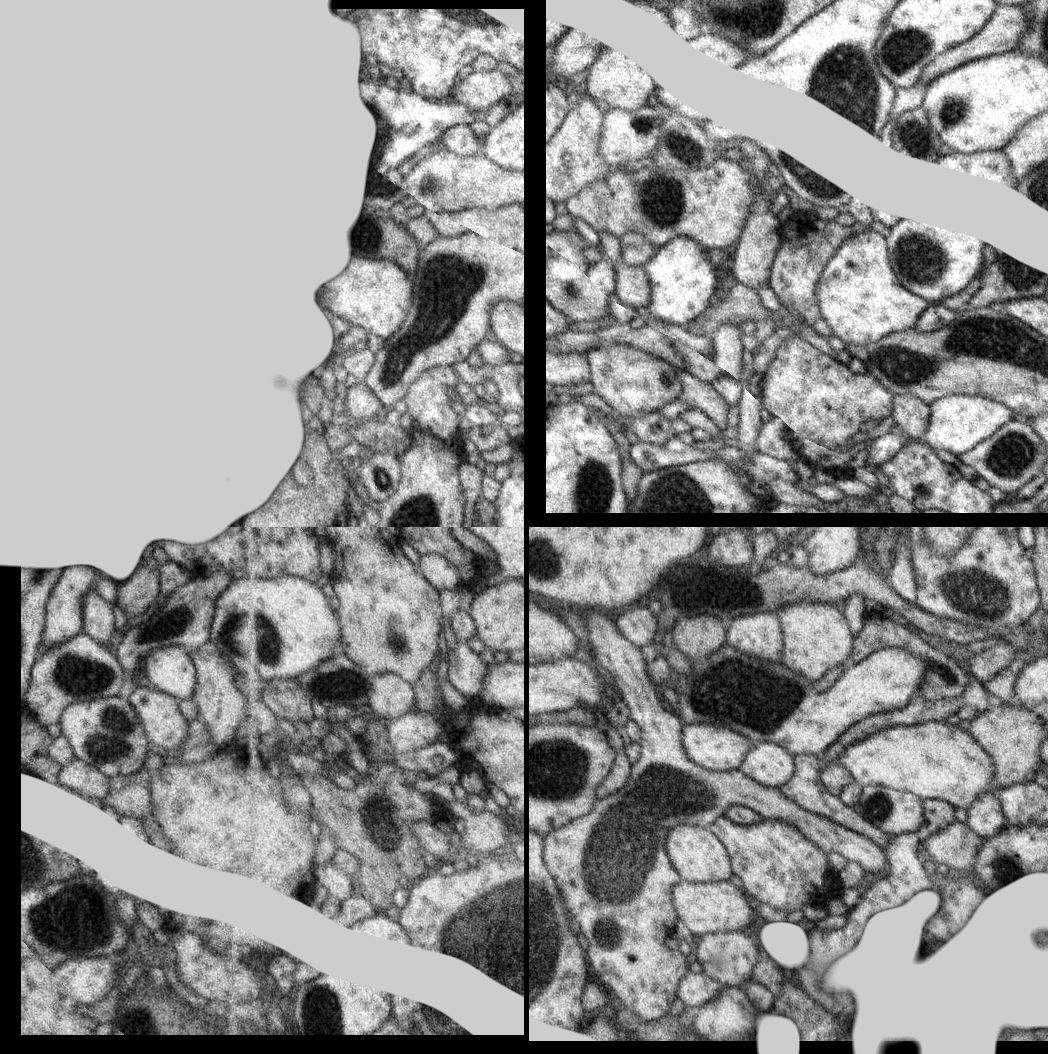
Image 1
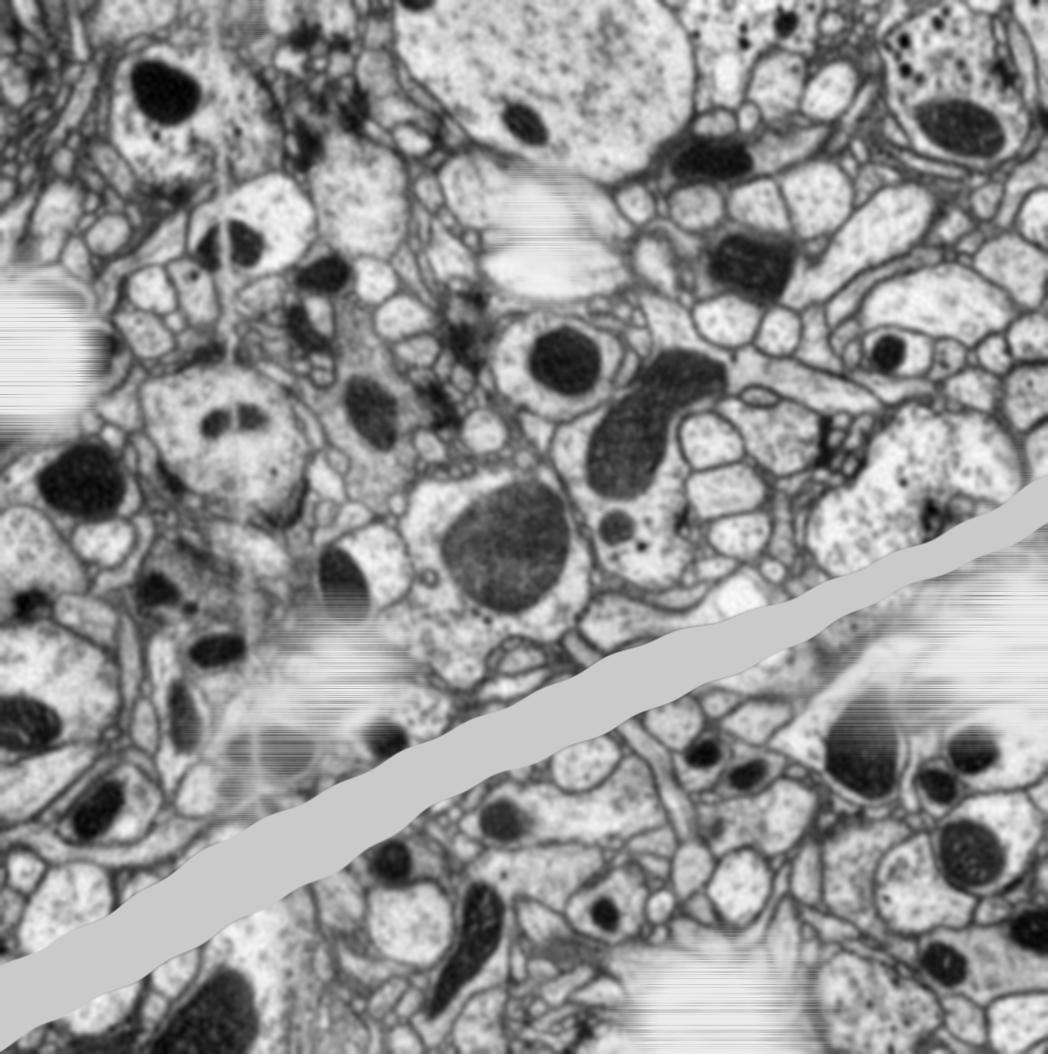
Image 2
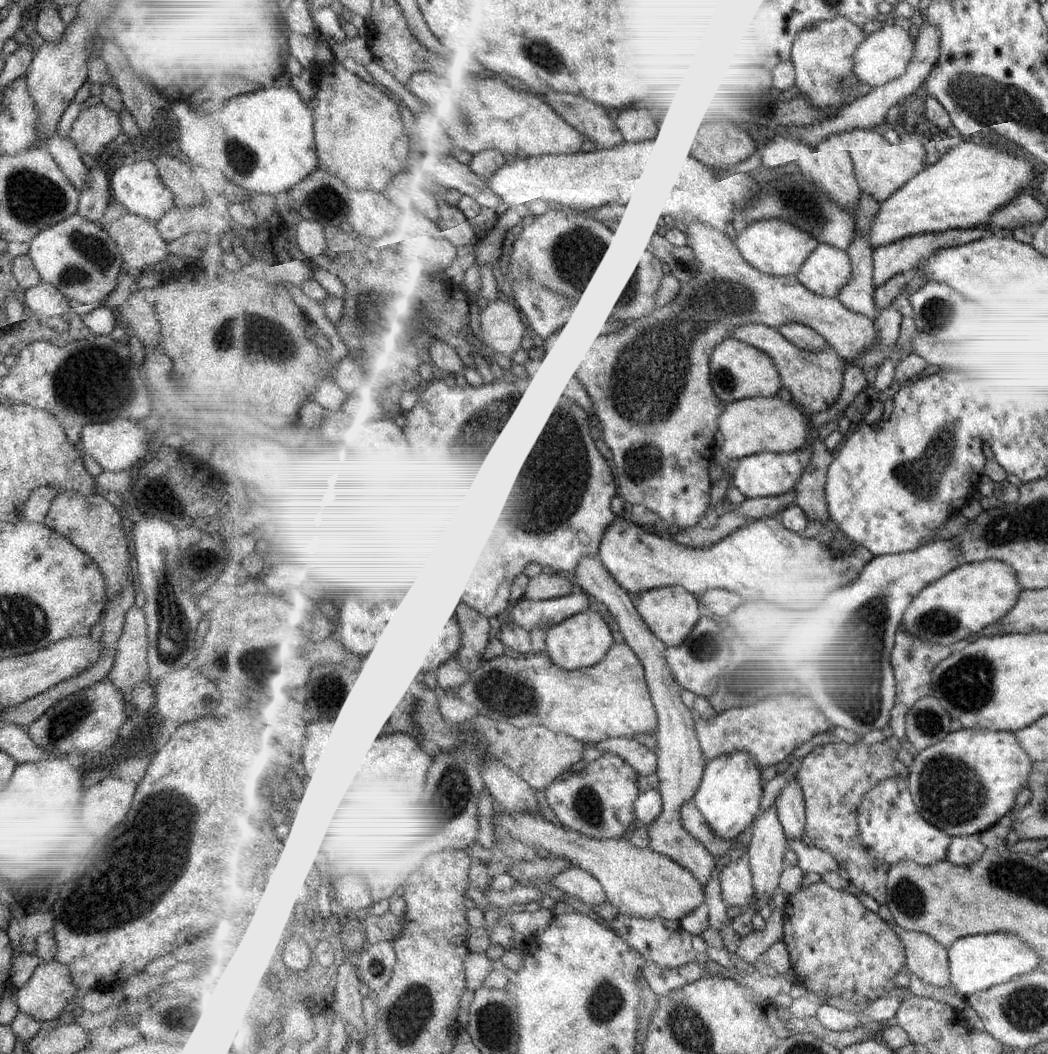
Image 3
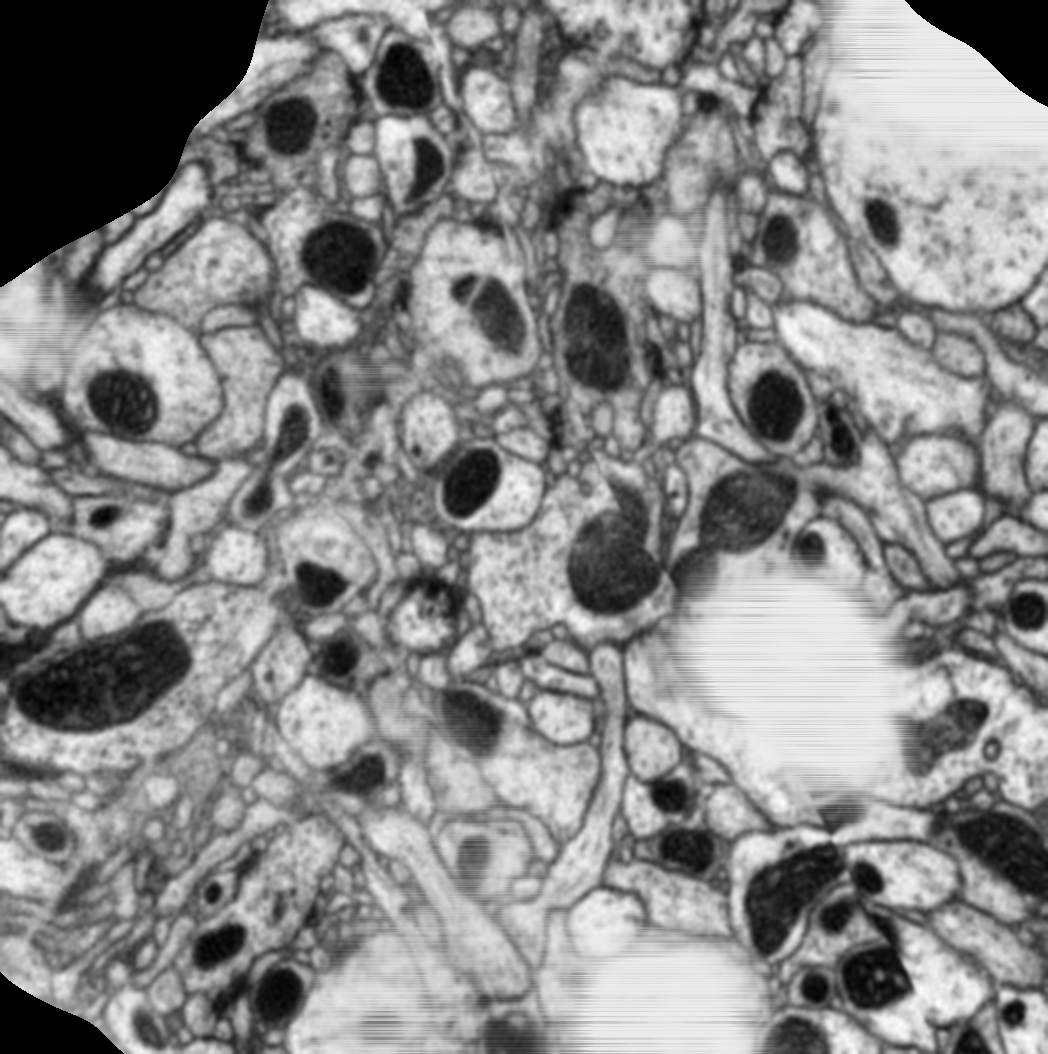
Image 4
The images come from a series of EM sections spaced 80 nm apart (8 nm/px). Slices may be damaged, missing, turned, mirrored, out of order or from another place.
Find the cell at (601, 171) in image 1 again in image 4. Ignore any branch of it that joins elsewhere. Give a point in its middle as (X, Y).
(554, 786)

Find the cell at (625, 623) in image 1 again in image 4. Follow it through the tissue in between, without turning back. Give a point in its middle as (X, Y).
(918, 328)

